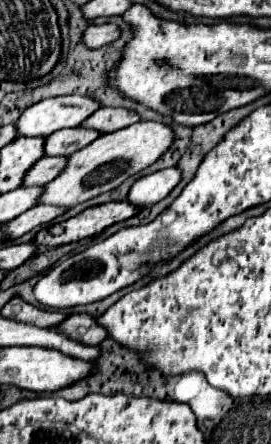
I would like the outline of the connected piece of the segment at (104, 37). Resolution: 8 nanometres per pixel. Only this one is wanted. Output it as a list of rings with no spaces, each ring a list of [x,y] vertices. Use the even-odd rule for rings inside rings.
[[[90,24],[84,34],[82,34],[82,44],[86,48],[100,48],[112,40],[116,40],[120,36],[118,28],[112,26],[112,24],[104,24],[104,26],[96,26],[96,24]]]

